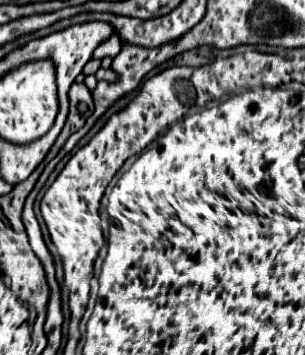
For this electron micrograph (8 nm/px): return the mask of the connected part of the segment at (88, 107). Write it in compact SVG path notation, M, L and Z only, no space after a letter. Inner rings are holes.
M73 83L69 89L69 113L66 123L45 159L33 171L37 171L37 180L46 165L58 154L73 131L85 125L87 119L95 109L93 95L85 83Z

